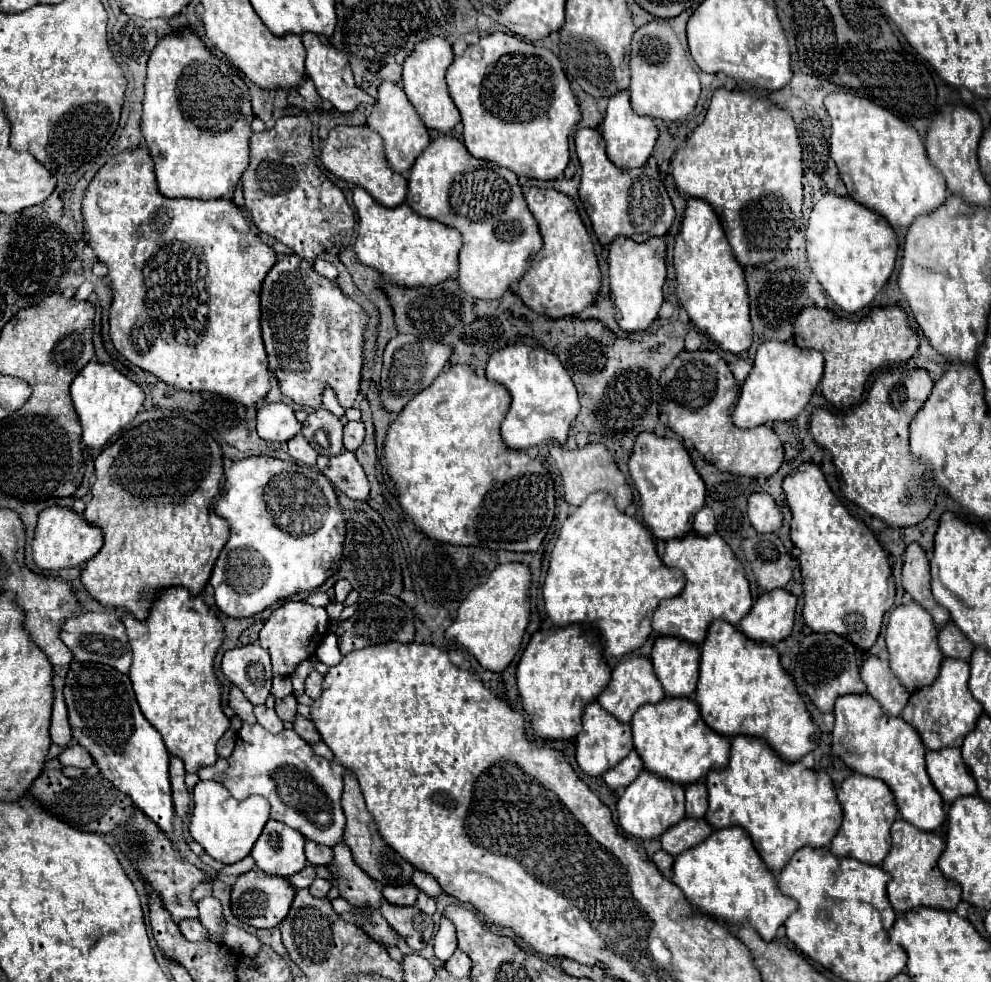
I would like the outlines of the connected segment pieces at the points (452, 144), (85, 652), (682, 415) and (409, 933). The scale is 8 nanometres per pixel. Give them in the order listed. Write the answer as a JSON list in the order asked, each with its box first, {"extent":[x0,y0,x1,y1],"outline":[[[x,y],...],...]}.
[{"extent":[406,136,542,298],"outline":[[[438,136],[416,158],[408,174],[406,202],[420,216],[434,218],[462,232],[464,246],[460,250],[458,282],[474,298],[502,298],[510,284],[524,276],[530,260],[542,248],[538,222],[528,210],[518,176],[496,162],[474,158],[458,138]]]},{"extent":[60,612,132,674],"outline":[[[106,612],[80,614],[78,618],[70,618],[64,624],[60,636],[62,636],[62,642],[74,652],[74,658],[78,662],[100,662],[100,664],[108,664],[108,666],[116,668],[122,674],[130,672],[132,648],[128,644],[126,628],[116,614],[106,614]]]},{"extent":[660,350,784,478],"outline":[[[682,350],[672,364],[664,370],[662,378],[660,378],[660,386],[662,386],[662,412],[668,416],[668,426],[682,438],[692,442],[692,446],[708,460],[712,462],[716,468],[738,474],[738,476],[766,476],[770,478],[784,460],[784,450],[782,444],[778,440],[778,436],[774,434],[774,430],[766,424],[756,426],[756,428],[736,428],[732,422],[732,408],[736,404],[738,398],[738,384],[728,368],[728,364],[710,350]]]},{"extent":[380,898,434,952],"outline":[[[382,898],[380,912],[390,928],[394,928],[394,932],[398,932],[398,936],[402,936],[414,952],[420,952],[428,946],[434,934],[434,922],[432,916],[422,914],[418,906],[394,906]]]}]

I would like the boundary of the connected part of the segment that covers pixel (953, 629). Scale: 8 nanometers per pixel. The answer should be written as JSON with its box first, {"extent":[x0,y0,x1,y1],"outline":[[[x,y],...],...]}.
{"extent":[938,622,974,660],"outline":[[[948,622],[942,630],[940,630],[940,638],[938,644],[944,652],[944,656],[948,658],[960,658],[960,660],[970,660],[974,644],[960,632],[960,628],[954,622]]]}

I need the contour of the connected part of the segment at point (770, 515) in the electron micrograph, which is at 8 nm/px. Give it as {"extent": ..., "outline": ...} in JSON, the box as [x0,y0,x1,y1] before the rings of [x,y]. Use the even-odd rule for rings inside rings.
{"extent":[748,492,782,532],"outline":[[[754,492],[748,498],[748,518],[756,532],[776,532],[782,524],[780,508],[766,492]]]}

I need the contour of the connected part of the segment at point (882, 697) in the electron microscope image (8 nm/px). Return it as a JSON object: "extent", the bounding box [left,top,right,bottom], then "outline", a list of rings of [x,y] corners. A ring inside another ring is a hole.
{"extent":[860,656,910,716],"outline":[[[870,656],[860,668],[862,680],[868,686],[868,694],[876,698],[888,716],[900,716],[908,704],[910,692],[890,670],[888,660]]]}

